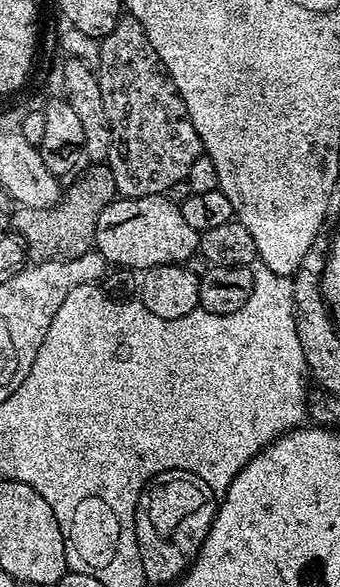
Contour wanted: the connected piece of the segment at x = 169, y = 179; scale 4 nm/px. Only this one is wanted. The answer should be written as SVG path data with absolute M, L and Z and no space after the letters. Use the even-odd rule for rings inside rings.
M120 16L113 31L98 44L97 86L111 136L105 164L113 175L116 194L119 197L166 194L173 183L188 176L187 172L203 153L197 131L187 118L187 108L135 17Z

